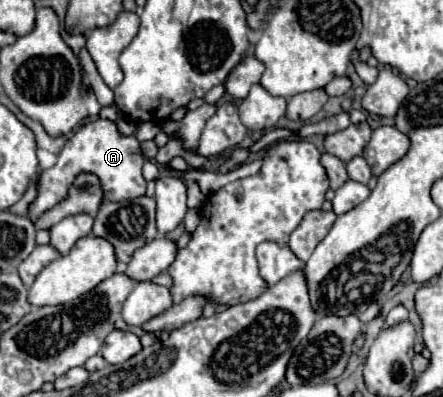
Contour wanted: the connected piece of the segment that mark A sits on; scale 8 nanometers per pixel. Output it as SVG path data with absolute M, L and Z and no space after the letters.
M96 119L88 125L82 125L64 145L62 153L58 155L58 163L46 171L42 171L38 183L38 197L30 205L28 217L36 221L44 211L54 207L58 201L62 201L68 193L68 187L72 185L74 177L82 171L96 173L104 187L104 199L106 201L124 201L124 199L136 199L146 193L146 179L142 174L145 157L141 151L140 143L136 137L124 137L118 133L114 121Z

